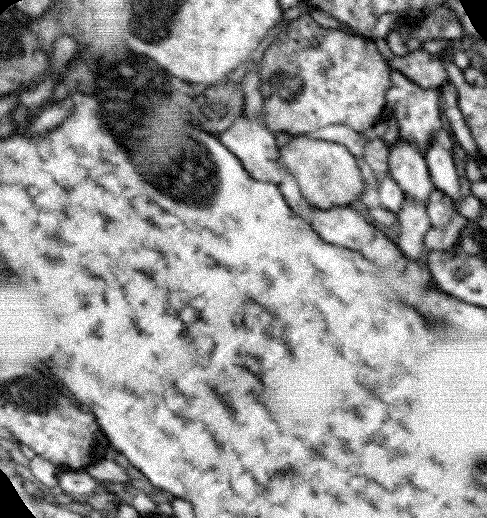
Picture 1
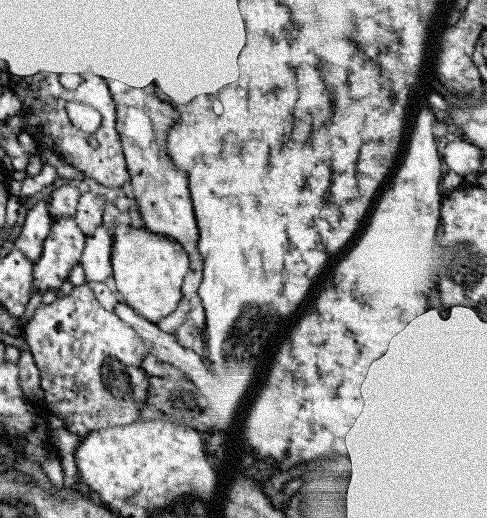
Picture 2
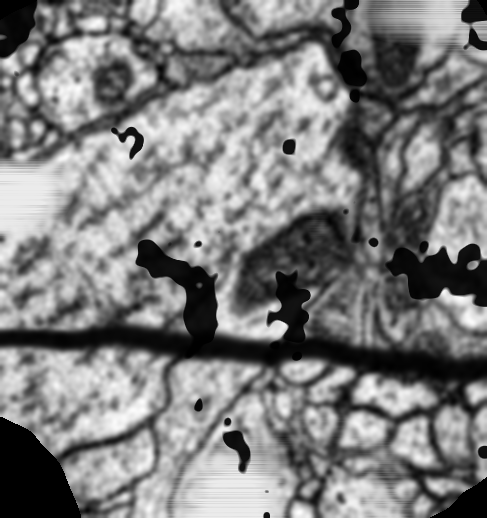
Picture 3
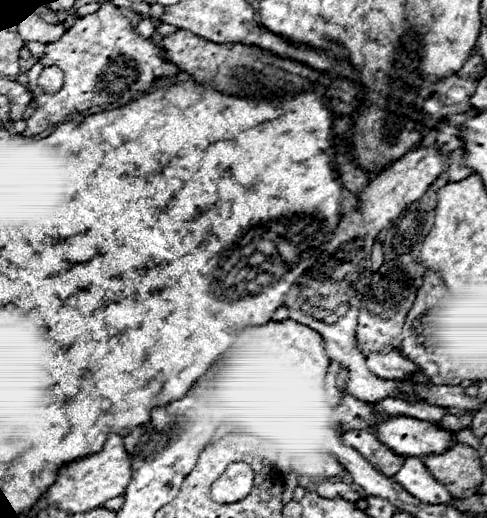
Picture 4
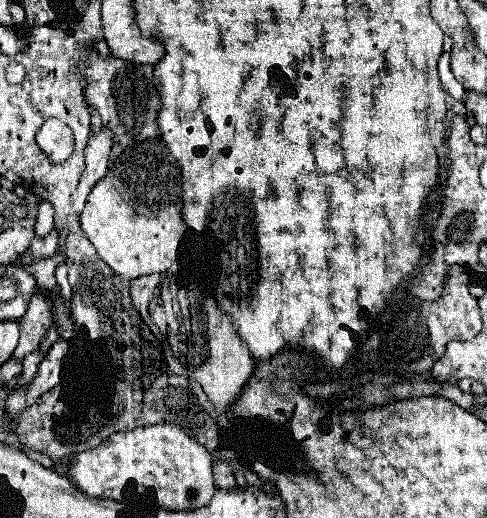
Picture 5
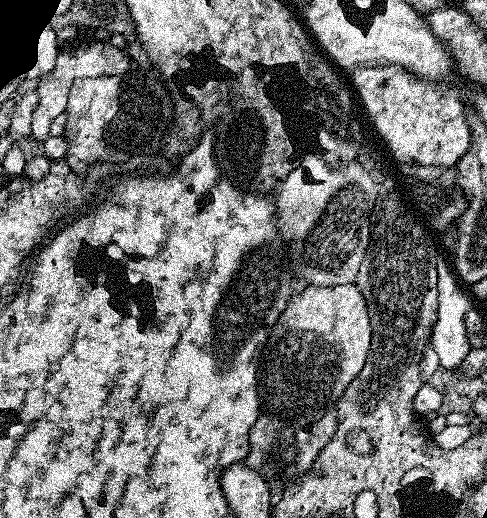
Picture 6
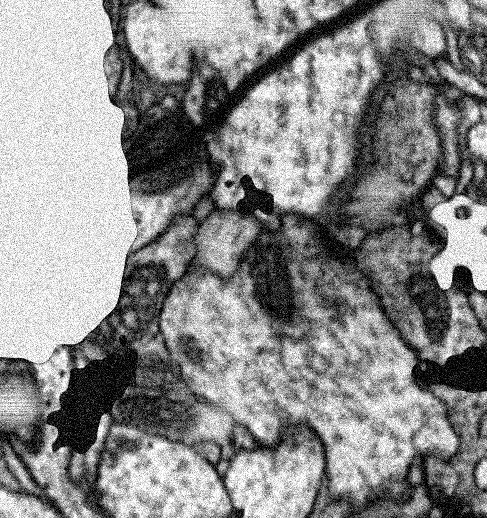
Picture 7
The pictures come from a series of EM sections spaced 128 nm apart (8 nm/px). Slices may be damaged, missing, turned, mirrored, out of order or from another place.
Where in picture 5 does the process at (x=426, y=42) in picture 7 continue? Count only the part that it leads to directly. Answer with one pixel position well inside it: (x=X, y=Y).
(x=479, y=105)

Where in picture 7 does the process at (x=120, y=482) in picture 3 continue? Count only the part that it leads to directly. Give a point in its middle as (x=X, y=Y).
(x=159, y=40)

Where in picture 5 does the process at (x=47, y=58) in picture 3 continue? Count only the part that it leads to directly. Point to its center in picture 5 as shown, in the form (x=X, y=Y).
(x=471, y=217)

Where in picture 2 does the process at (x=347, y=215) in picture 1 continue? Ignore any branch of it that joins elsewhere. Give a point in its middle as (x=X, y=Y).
(x=162, y=191)

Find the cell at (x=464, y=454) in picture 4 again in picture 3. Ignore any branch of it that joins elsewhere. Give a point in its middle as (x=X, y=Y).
(x=450, y=429)

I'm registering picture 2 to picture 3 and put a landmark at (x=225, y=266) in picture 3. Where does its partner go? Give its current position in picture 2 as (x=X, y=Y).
(x=293, y=266)

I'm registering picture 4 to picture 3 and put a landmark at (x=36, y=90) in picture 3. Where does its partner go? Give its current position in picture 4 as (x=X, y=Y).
(x=54, y=58)

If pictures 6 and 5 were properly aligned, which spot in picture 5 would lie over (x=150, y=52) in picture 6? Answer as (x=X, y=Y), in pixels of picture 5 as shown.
(x=428, y=386)

